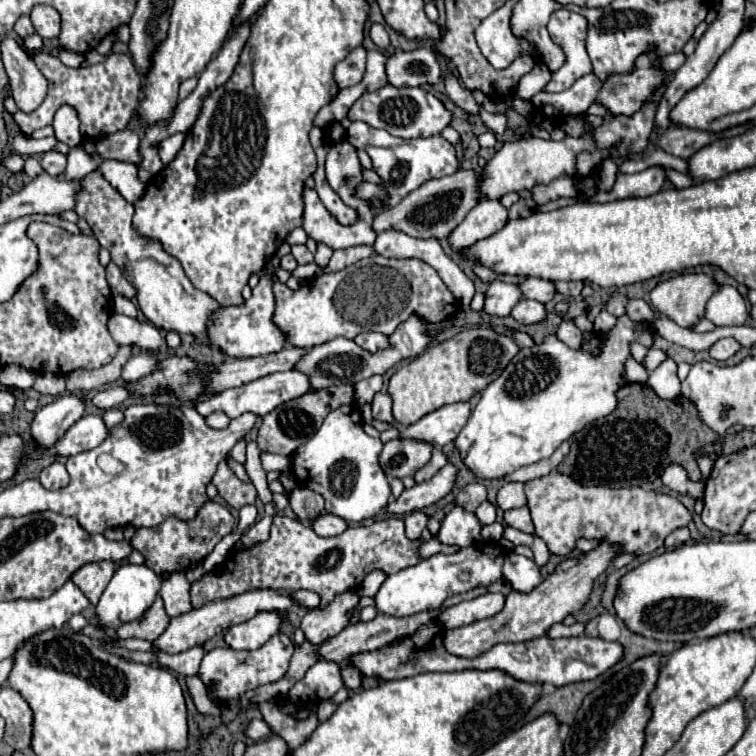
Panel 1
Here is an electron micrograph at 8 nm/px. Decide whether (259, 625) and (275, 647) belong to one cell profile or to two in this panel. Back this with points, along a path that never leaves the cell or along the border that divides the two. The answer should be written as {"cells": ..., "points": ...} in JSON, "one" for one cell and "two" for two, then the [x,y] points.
{"cells":"two","points":[[227,645],[239,651],[257,650],[264,646],[274,634],[278,634],[280,631]]}

